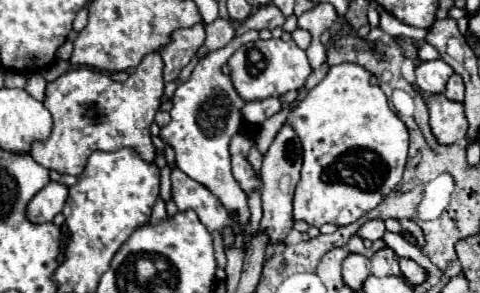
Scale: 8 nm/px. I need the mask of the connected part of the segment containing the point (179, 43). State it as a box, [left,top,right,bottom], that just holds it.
[161,24,203,82]

